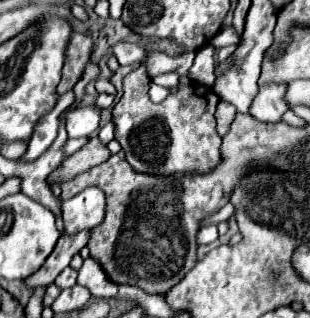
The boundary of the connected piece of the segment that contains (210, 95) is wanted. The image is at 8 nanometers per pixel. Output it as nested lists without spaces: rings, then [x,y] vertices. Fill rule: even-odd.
[[[137,66],[123,80],[123,96],[113,108],[115,140],[125,152],[125,160],[135,172],[153,176],[207,174],[221,162],[221,136],[215,130],[215,108],[219,96],[199,82],[177,84],[169,96],[153,104],[149,98],[149,76],[145,66]]]

